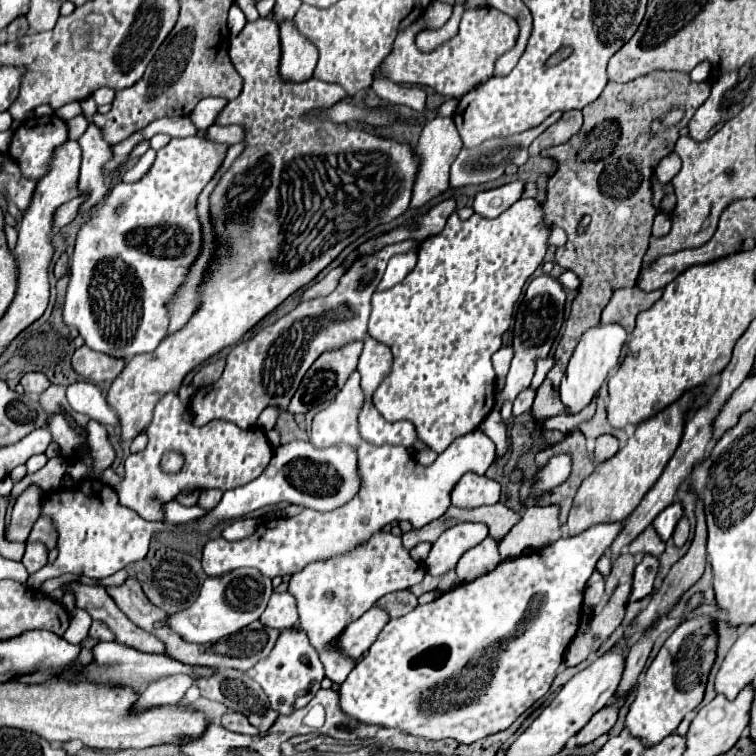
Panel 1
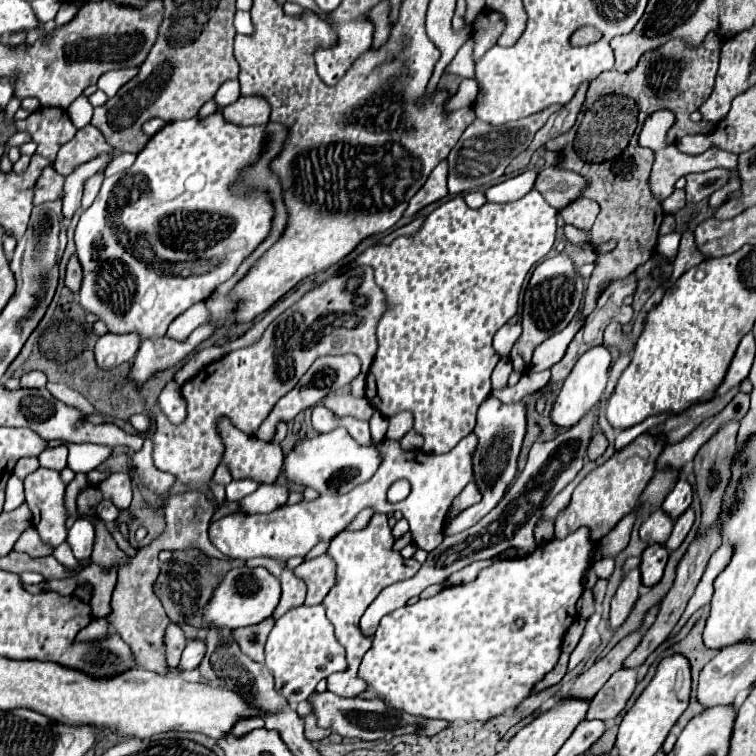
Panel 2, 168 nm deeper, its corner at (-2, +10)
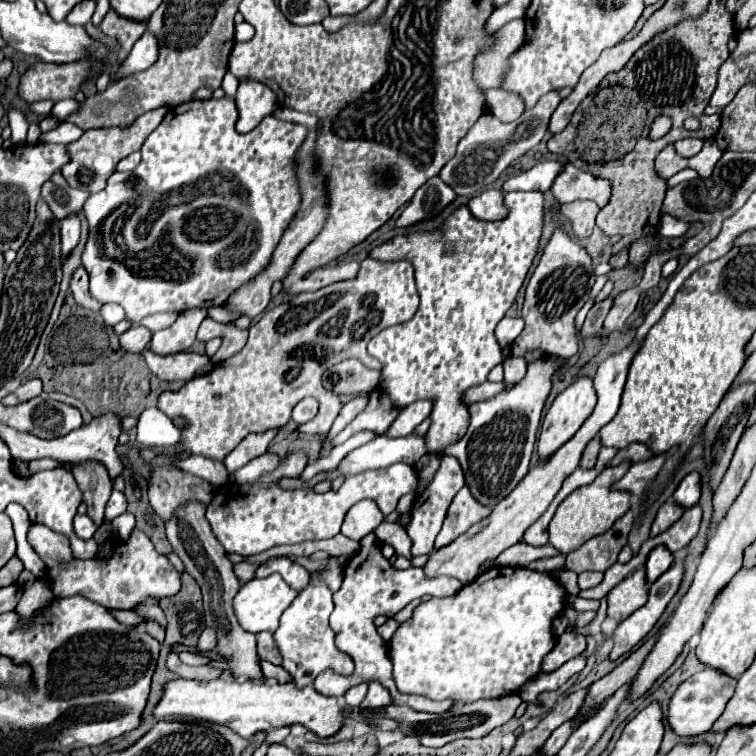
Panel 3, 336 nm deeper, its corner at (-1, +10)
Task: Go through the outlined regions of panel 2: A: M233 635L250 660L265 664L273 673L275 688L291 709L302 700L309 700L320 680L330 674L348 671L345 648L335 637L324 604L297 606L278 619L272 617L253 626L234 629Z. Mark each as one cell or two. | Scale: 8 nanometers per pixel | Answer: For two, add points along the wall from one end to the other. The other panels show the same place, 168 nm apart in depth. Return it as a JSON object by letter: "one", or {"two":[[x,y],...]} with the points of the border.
{"A":{"two":[[274,619],[264,644],[264,659],[262,663]]}}

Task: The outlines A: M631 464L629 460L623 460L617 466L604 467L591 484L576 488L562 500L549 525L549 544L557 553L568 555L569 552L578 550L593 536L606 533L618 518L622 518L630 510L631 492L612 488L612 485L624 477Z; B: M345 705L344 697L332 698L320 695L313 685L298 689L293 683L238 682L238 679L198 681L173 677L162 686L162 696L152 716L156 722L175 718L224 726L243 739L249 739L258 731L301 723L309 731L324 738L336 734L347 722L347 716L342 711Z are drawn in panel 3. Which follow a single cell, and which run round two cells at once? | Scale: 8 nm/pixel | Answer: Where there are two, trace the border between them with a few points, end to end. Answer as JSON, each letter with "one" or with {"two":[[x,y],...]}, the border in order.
{"A":"one","B":"one"}

